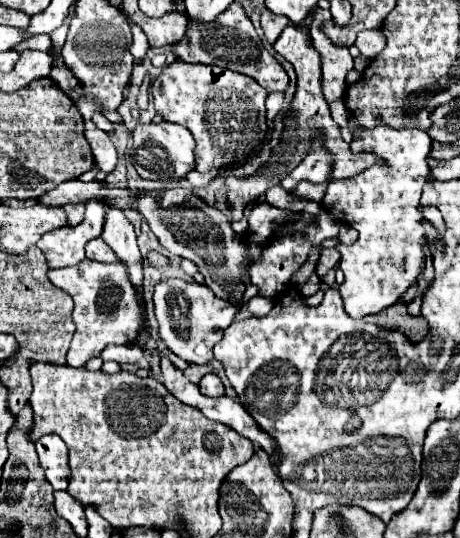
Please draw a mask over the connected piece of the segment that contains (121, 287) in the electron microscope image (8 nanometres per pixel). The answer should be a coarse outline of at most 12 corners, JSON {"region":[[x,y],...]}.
{"region":[[120,262],[48,278],[74,300],[68,366],[136,344],[146,312]]}

